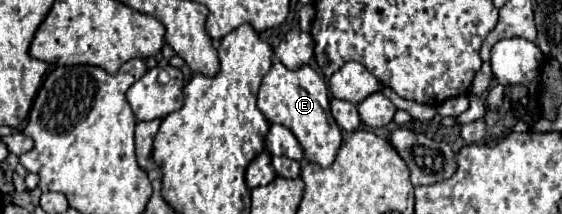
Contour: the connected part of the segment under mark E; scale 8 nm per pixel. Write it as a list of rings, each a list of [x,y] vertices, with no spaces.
[[[275,62],[269,74],[261,82],[261,88],[257,94],[257,108],[265,114],[269,122],[283,124],[295,134],[309,162],[315,162],[321,168],[327,168],[333,164],[343,136],[341,136],[341,128],[337,126],[329,110],[327,84],[311,66],[289,70],[281,62]]]

